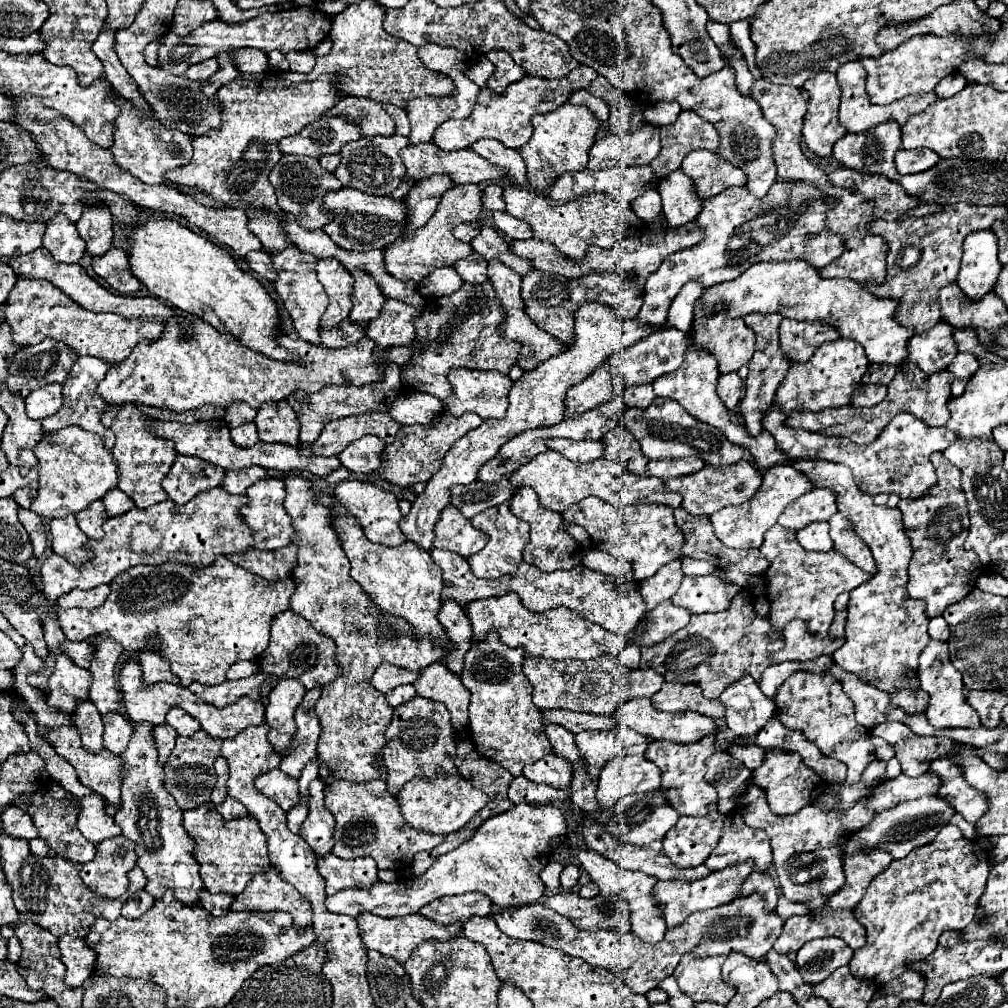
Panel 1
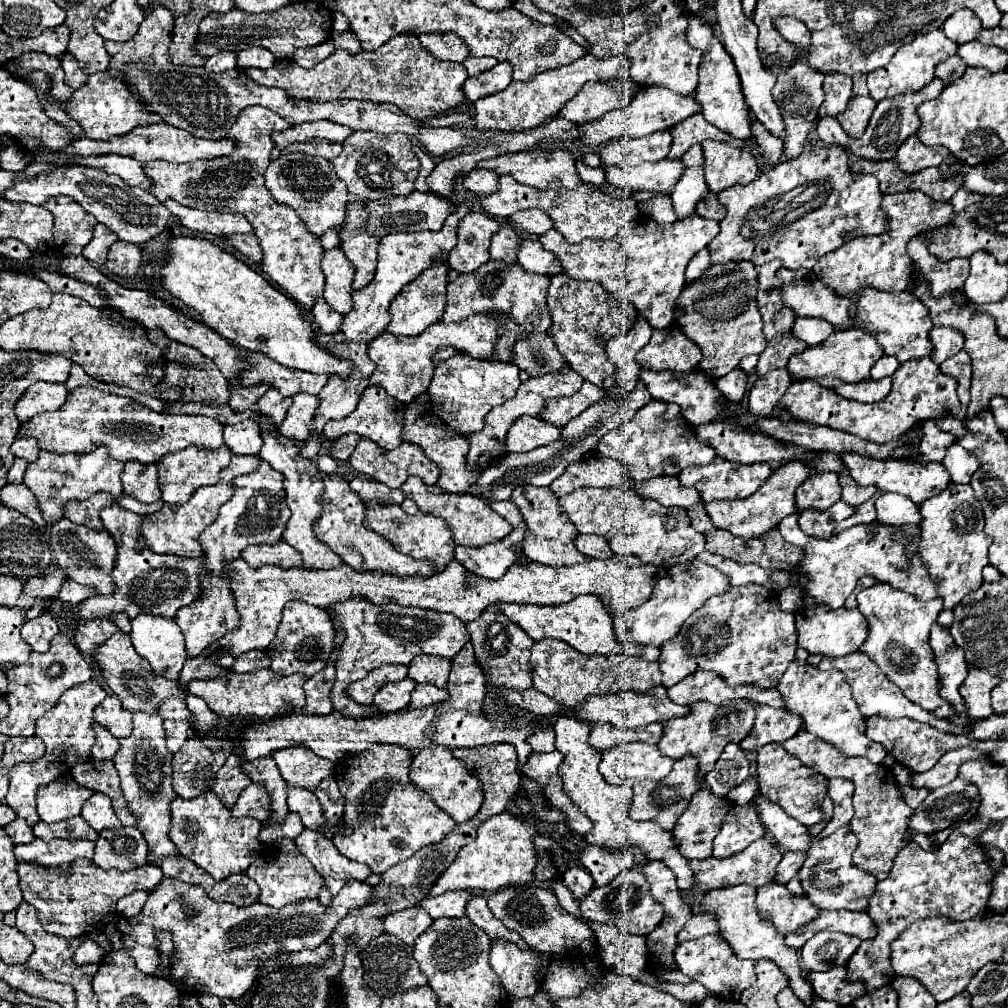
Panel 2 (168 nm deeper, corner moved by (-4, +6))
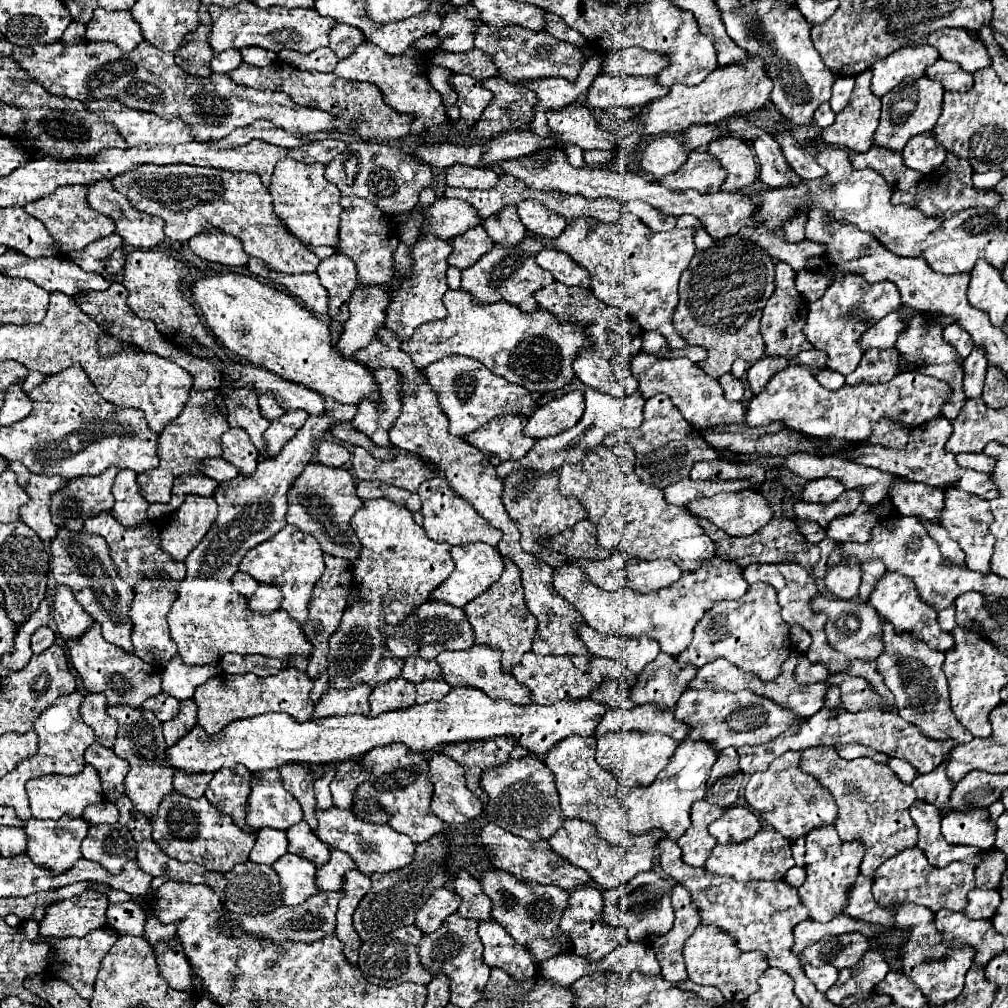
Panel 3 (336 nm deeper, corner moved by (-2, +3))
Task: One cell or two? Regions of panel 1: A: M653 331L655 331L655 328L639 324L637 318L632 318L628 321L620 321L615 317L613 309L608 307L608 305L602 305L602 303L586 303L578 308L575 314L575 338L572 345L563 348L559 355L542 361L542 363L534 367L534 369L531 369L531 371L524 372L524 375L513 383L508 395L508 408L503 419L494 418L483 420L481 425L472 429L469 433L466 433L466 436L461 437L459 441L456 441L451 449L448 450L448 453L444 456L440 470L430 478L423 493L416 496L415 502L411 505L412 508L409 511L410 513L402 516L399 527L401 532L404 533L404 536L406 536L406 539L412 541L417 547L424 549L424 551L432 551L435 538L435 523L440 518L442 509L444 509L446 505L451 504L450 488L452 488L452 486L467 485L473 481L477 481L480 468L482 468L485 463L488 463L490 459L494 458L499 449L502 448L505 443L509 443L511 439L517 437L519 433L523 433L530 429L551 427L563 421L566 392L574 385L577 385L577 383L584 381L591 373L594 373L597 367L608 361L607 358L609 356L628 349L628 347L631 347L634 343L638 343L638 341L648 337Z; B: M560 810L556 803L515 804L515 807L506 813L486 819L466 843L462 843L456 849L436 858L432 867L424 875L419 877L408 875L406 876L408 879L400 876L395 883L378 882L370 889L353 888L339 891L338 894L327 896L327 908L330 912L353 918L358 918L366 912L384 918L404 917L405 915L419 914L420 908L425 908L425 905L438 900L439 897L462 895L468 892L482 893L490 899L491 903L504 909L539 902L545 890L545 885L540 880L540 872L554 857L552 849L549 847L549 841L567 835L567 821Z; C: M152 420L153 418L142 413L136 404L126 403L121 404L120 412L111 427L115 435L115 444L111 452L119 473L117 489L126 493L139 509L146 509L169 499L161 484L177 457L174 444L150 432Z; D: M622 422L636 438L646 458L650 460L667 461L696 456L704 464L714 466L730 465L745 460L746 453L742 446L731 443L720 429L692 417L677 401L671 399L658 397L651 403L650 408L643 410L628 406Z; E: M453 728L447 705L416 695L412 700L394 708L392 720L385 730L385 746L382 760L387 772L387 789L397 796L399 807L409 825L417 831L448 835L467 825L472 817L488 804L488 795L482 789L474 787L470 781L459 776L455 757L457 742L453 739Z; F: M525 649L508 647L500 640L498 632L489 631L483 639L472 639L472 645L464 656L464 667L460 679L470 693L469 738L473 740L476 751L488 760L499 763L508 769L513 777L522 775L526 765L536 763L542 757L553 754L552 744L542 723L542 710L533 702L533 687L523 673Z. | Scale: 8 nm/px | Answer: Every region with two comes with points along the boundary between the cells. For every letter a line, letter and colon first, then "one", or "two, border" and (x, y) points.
A: one
B: one
C: one
D: one
E: two, border (458, 774), (440, 772), (431, 776), (414, 776), (401, 787), (397, 795)
F: one

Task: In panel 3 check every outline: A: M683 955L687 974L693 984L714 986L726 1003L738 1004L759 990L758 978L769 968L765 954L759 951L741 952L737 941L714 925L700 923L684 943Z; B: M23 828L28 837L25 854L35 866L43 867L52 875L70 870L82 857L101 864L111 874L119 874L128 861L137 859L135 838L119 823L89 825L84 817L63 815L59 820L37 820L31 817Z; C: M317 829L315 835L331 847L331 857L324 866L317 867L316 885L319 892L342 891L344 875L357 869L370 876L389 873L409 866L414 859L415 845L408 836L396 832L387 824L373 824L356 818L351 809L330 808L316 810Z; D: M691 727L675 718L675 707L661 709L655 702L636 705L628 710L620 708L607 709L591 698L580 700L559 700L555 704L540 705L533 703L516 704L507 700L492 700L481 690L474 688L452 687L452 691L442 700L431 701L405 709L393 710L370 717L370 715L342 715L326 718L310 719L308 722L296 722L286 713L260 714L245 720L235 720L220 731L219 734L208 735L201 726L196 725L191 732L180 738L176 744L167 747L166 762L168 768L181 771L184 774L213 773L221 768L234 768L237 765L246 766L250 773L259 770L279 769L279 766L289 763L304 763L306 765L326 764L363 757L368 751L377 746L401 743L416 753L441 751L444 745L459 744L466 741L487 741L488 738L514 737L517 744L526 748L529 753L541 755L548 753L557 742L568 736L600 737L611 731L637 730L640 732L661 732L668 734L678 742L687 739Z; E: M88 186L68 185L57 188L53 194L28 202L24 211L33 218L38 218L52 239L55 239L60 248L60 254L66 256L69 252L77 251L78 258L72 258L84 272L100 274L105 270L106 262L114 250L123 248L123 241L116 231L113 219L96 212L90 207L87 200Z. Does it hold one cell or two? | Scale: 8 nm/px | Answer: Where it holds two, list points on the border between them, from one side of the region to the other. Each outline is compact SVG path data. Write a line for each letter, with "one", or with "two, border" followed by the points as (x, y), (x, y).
A: one
B: two, border (89, 825), (87, 834), (80, 842), (82, 856)
C: two, border (331, 849), (333, 847), (341, 849), (351, 858), (356, 868)
D: two, border (607, 709), (595, 726), (595, 735)
E: two, border (114, 233), (99, 237), (78, 250)

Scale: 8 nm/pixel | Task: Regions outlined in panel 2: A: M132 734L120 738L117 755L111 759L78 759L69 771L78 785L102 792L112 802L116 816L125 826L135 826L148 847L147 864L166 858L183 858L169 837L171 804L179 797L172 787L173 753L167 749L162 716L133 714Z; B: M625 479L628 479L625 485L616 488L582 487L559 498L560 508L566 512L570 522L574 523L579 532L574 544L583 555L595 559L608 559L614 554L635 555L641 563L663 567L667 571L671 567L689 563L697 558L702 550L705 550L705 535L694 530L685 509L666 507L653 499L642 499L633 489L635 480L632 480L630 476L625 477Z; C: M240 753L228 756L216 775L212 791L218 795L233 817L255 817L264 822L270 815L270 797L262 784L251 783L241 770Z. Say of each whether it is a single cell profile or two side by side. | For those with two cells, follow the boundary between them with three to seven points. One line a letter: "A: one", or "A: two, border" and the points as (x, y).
A: two, border (113, 760), (125, 807), (134, 817), (135, 825)
B: two, border (579, 534), (595, 533), (601, 535), (614, 553)
C: two, border (251, 784), (248, 784), (239, 793), (231, 809)

